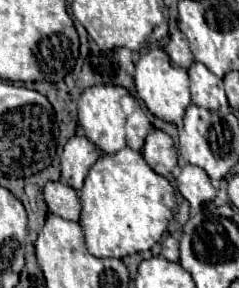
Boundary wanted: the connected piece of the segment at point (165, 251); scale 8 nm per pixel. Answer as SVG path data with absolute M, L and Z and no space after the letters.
M168 235L164 241L162 241L162 255L168 259L168 261L178 261L178 239Z

